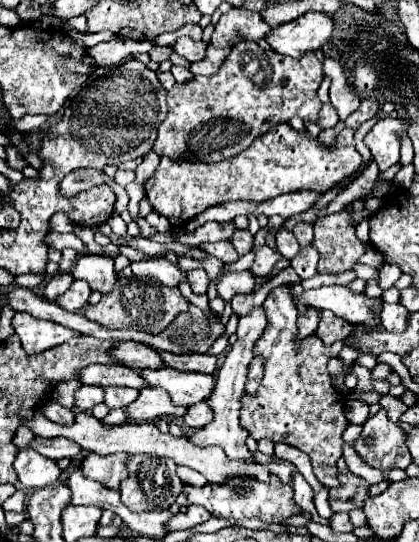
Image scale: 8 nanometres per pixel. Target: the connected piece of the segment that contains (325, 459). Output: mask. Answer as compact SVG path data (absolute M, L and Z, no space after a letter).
M288 286L274 288L270 292L270 296L266 298L264 308L266 308L266 314L270 316L270 328L266 330L266 336L262 336L262 340L258 342L256 352L266 358L266 372L264 372L264 380L262 380L258 392L252 396L242 396L244 406L240 412L240 424L256 440L270 438L272 442L284 442L284 444L290 444L290 446L302 450L304 454L310 456L314 476L328 488L338 486L340 482L338 482L336 462L342 456L342 446L344 446L342 432L348 428L350 422L346 418L346 404L342 402L342 396L330 386L330 374L326 370L326 364L328 364L328 358L334 358L336 354L340 354L340 350L344 348L344 342L324 346L316 336L306 338L302 342L296 342L294 340L296 306L288 294Z

